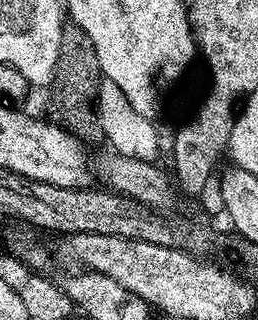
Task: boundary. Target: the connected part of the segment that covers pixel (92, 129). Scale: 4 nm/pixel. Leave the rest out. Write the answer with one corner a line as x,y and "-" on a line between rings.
65,24
62,31
62,47
58,47
58,63
50,86
53,113
51,116
61,129
67,130
84,143
104,141
104,132
100,126
100,118
96,116
94,104
101,84
102,74
98,63
98,51
94,51
94,39
90,39
90,35
82,31
82,27

